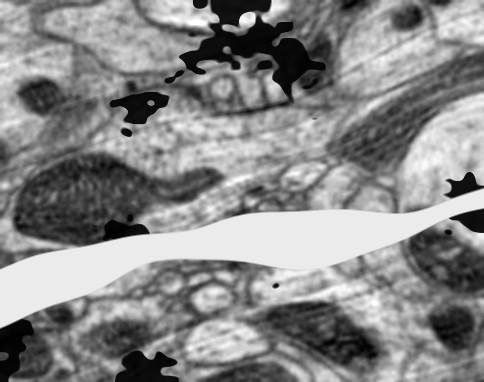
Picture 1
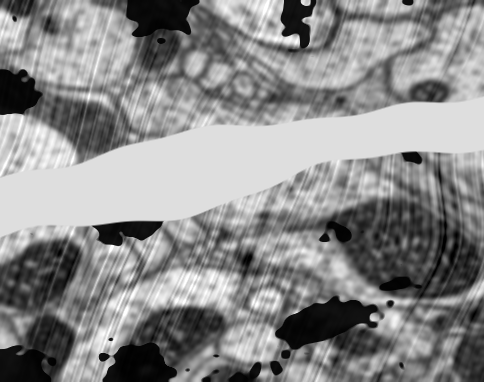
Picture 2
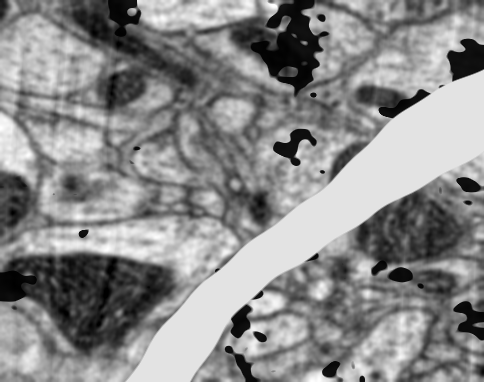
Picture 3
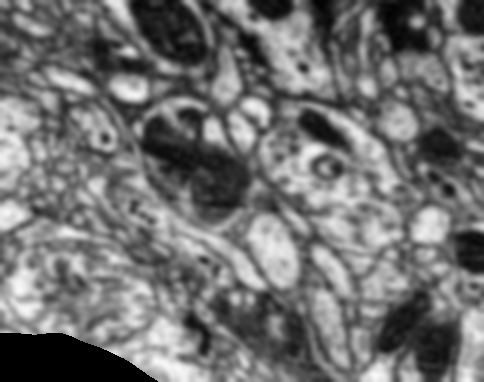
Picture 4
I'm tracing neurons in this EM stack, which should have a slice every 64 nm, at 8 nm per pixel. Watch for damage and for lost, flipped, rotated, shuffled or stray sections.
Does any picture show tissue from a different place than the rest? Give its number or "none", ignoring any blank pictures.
4

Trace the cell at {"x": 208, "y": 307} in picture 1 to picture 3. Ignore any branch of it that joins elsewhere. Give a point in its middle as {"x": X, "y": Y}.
{"x": 264, "y": 303}

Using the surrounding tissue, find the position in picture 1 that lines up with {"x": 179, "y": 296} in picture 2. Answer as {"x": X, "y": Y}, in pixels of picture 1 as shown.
{"x": 323, "y": 290}

